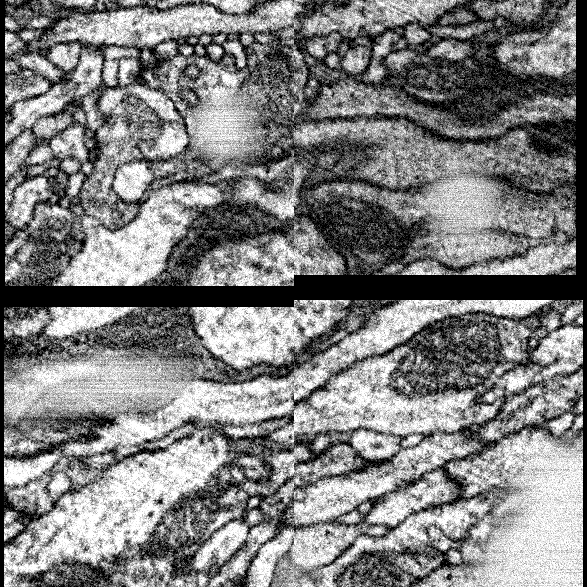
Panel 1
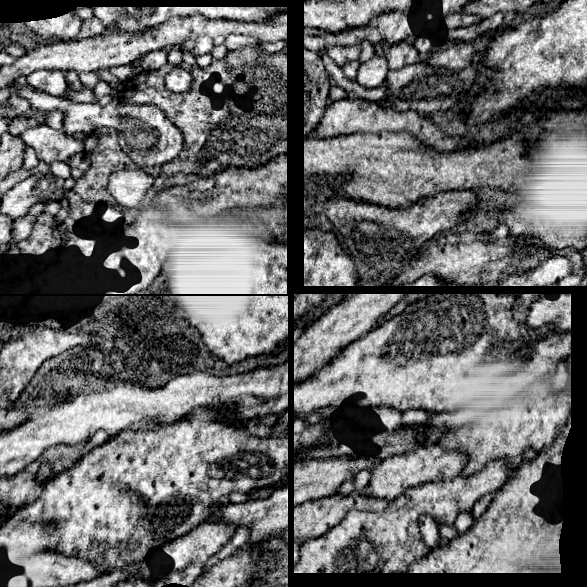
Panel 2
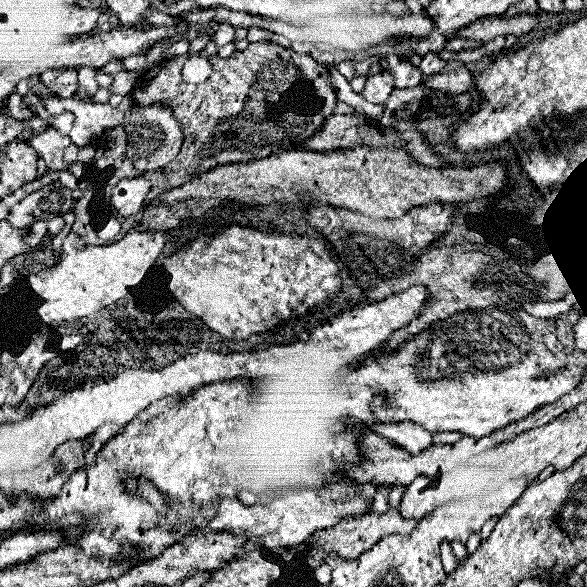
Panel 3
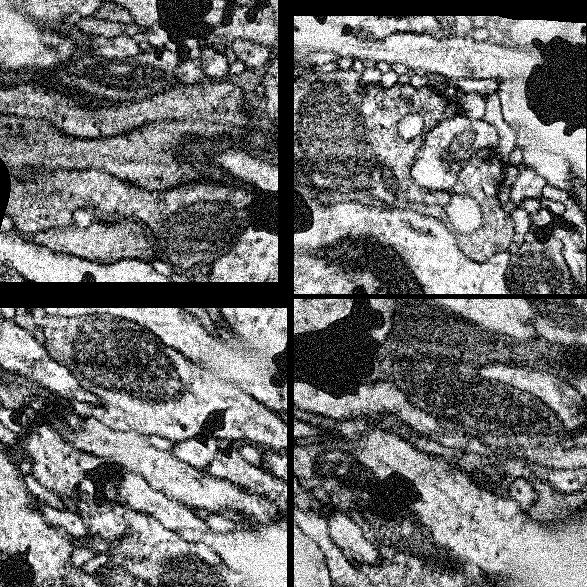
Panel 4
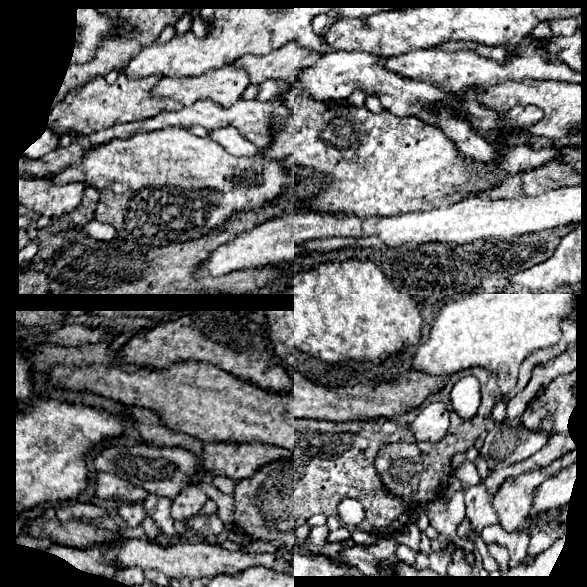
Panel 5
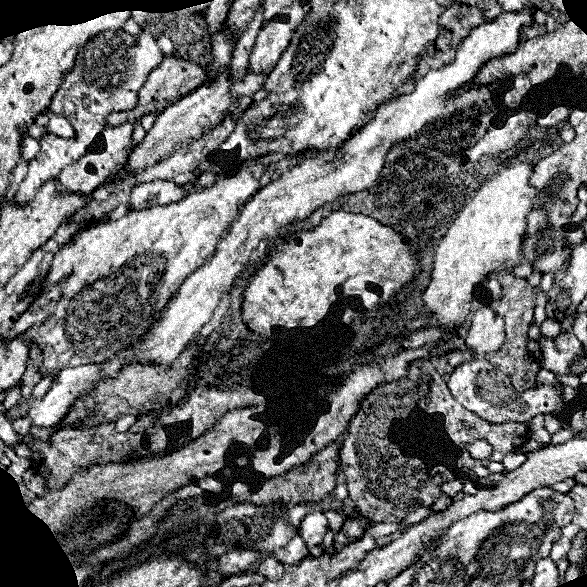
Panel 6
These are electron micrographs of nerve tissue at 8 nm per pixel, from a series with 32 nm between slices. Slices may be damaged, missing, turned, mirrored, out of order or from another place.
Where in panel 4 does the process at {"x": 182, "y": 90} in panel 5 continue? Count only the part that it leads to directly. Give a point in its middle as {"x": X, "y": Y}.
{"x": 132, "y": 492}

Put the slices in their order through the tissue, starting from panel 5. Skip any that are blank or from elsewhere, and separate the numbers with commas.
5, 3, 2, 6, 1, 4

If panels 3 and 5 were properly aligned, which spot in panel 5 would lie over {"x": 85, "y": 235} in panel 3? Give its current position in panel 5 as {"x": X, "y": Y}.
{"x": 490, "y": 386}

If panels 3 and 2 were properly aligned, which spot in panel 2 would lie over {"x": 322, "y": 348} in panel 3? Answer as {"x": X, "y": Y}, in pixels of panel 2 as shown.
{"x": 310, "y": 343}

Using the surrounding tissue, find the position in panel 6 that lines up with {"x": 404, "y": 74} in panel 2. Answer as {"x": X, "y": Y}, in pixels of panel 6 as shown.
{"x": 283, "y": 535}

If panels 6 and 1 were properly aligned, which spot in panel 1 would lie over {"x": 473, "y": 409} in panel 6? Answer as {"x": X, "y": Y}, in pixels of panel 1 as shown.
{"x": 176, "y": 113}

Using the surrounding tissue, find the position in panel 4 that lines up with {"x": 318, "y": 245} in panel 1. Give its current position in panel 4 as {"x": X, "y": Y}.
{"x": 243, "y": 250}

